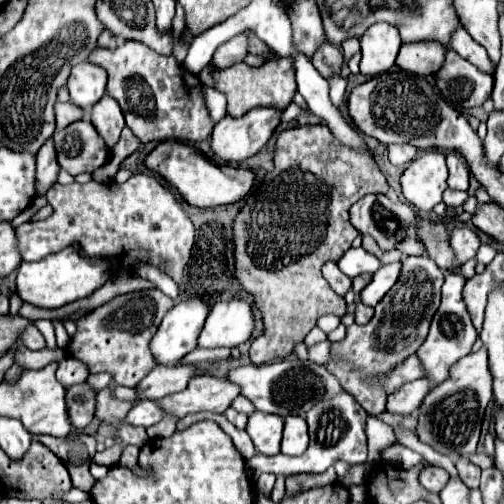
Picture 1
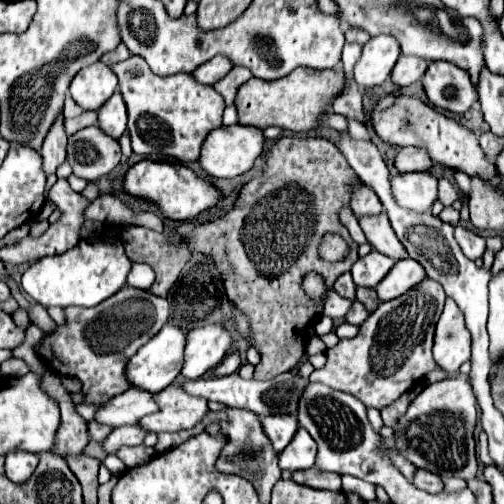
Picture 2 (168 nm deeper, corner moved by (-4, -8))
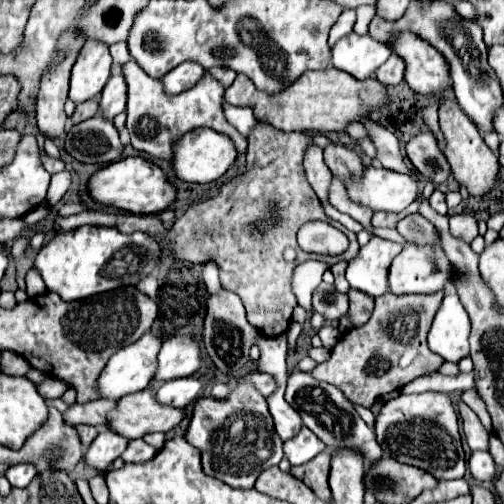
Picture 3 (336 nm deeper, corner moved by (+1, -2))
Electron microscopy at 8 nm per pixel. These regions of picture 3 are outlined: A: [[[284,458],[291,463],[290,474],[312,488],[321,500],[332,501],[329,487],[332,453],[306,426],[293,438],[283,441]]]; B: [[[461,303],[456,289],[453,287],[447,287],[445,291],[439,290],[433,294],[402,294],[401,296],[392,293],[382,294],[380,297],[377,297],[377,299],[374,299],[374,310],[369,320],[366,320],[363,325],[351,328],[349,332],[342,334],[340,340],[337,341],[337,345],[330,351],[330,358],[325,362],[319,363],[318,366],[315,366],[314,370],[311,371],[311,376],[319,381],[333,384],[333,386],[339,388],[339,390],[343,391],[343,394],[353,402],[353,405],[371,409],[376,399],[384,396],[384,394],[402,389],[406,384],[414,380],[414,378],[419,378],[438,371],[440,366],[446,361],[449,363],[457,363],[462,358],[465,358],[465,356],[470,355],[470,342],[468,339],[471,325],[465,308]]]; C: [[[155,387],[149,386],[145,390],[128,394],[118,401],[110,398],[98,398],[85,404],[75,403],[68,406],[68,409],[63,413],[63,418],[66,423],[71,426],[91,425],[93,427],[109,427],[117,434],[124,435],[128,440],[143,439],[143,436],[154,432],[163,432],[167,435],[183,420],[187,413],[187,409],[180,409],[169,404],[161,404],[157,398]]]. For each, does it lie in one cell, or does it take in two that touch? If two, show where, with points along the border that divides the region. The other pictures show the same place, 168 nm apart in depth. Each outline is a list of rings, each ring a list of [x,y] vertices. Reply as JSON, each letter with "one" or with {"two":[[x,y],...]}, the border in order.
{"A":{"two":[[325,451],[317,453],[303,463],[292,466]]},"B":{"two":[[444,291],[441,302],[431,320],[427,333],[427,346],[446,360]]},"C":{"two":[[118,401],[116,407],[107,416],[109,426]]}}

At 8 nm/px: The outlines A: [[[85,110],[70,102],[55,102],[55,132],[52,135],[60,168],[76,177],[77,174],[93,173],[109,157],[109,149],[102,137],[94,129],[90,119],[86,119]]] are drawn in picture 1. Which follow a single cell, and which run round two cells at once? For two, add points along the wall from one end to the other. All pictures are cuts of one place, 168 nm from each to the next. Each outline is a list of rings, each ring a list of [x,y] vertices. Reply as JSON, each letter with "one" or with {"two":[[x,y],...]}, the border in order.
{"A":{"two":[[85,119],[78,119],[55,131]]}}

